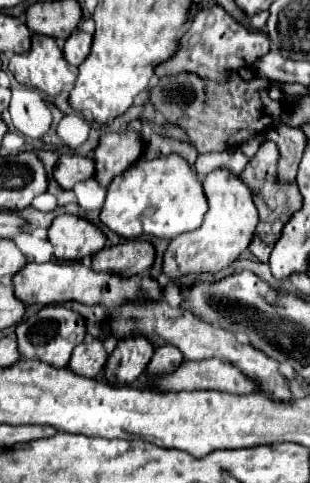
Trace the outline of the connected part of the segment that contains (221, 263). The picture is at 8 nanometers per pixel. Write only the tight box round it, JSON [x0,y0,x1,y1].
[163,169,257,279]

